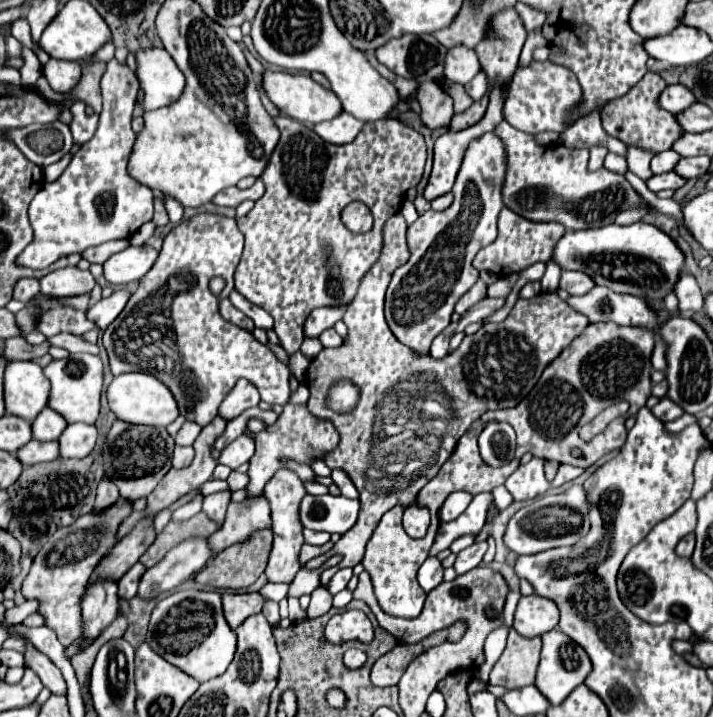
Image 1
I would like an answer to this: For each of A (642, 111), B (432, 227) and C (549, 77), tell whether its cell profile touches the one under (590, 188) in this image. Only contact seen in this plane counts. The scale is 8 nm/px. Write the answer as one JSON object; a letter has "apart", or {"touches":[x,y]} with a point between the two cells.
{"A":"apart","B":{"touches":[504,167]},"C":{"touches":[518,129]}}

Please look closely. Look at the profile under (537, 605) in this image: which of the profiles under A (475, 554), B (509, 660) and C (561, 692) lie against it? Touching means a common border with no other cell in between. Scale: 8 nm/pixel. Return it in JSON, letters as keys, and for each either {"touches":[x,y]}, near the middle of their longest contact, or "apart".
{"A":"apart","B":{"touches":[525,635]},"C":{"touches":[548,631]}}

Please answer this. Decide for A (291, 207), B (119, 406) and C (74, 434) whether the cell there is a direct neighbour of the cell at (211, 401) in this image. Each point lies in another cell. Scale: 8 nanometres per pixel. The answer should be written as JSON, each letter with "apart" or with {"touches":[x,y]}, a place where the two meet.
{"A":{"touches":[241,252]},"B":{"touches":[158,380]},"C":"apart"}

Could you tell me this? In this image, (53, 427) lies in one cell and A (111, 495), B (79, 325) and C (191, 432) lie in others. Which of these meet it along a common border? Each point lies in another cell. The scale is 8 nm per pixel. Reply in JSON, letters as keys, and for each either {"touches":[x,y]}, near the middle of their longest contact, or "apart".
{"A":"apart","B":"apart","C":"apart"}

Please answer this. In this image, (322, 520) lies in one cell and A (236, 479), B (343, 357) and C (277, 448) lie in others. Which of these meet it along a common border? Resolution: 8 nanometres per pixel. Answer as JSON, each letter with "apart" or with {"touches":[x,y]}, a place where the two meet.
{"A":"apart","B":{"touches":[356,519]},"C":"apart"}

